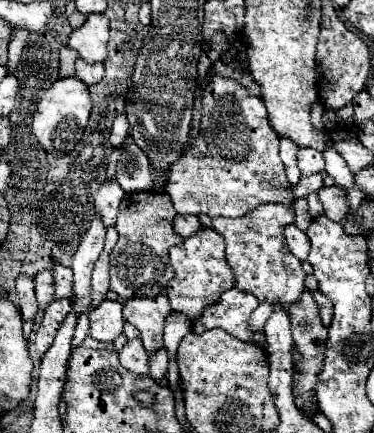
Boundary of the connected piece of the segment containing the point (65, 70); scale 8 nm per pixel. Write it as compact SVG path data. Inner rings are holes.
M62 47L60 49L60 77L74 77L74 61L78 59L78 51Z

